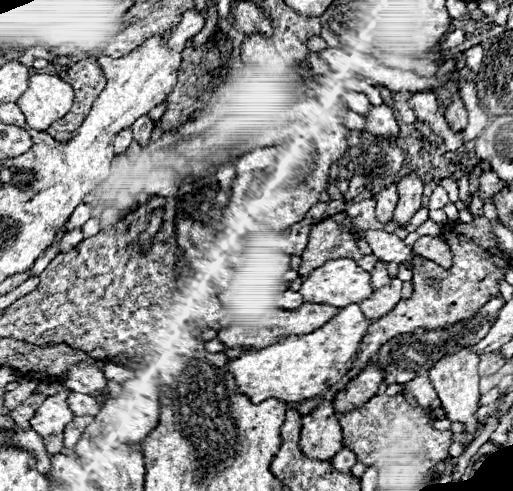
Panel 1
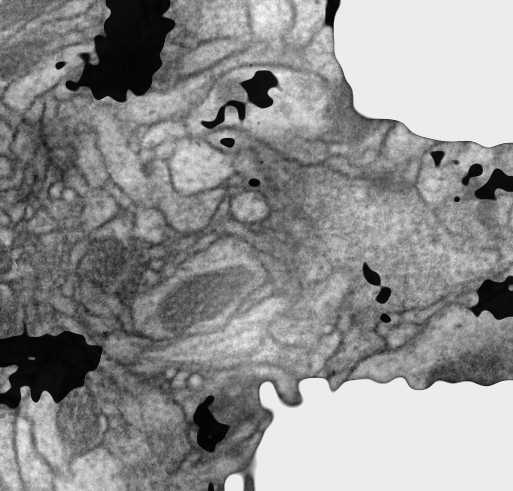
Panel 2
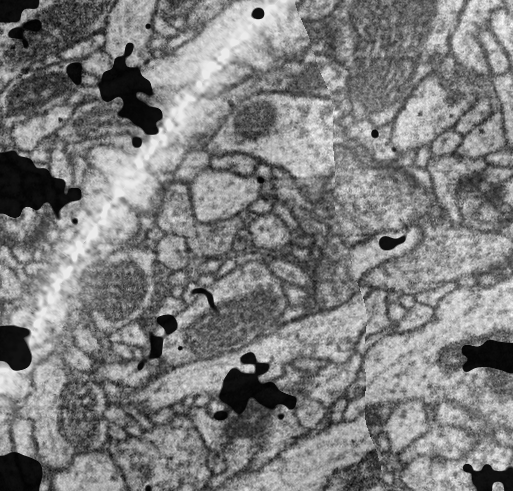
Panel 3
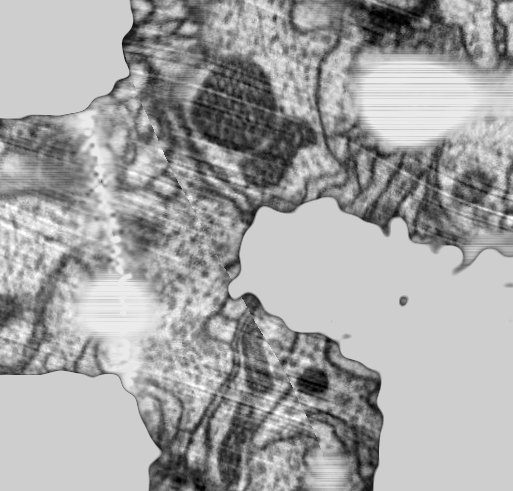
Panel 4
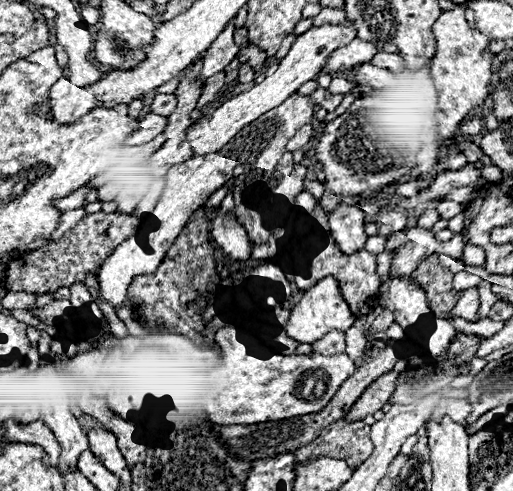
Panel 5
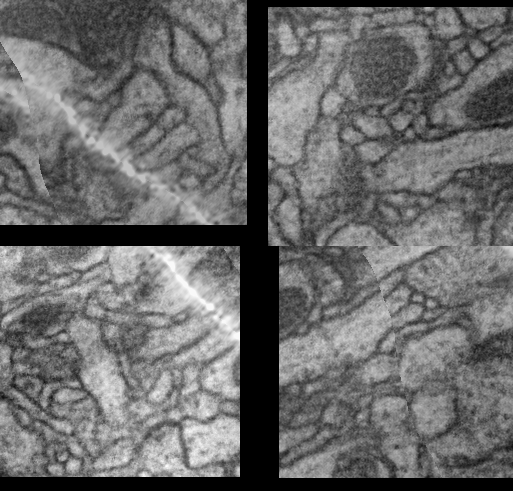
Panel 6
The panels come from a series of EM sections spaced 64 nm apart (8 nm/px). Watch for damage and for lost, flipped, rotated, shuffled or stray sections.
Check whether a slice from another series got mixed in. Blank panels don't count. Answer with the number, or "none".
4

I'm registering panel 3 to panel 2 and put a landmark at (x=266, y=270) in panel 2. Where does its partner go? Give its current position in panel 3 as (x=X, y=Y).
(x=285, y=297)

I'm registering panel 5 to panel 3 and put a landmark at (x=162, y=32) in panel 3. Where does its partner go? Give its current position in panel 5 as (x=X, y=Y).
(x=417, y=455)

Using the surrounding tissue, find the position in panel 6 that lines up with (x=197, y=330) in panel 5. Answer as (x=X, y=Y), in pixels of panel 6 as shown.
(x=74, y=159)

